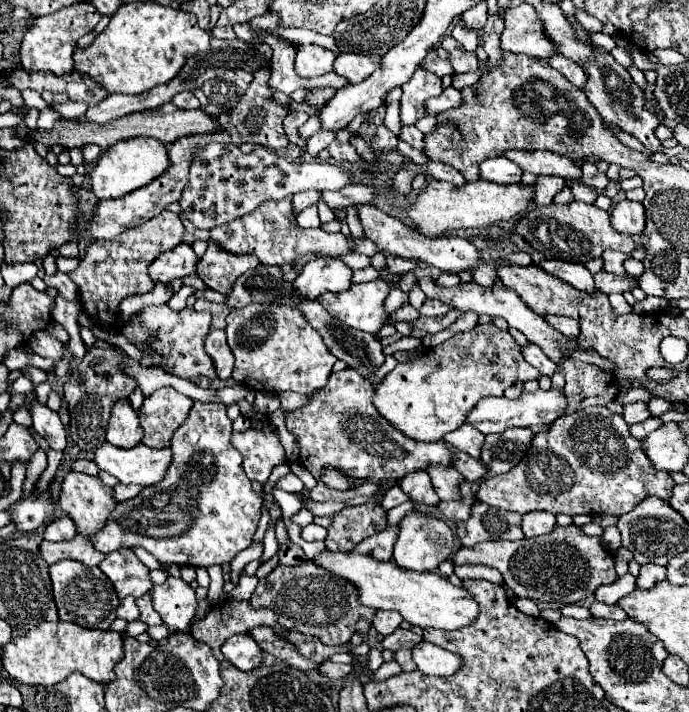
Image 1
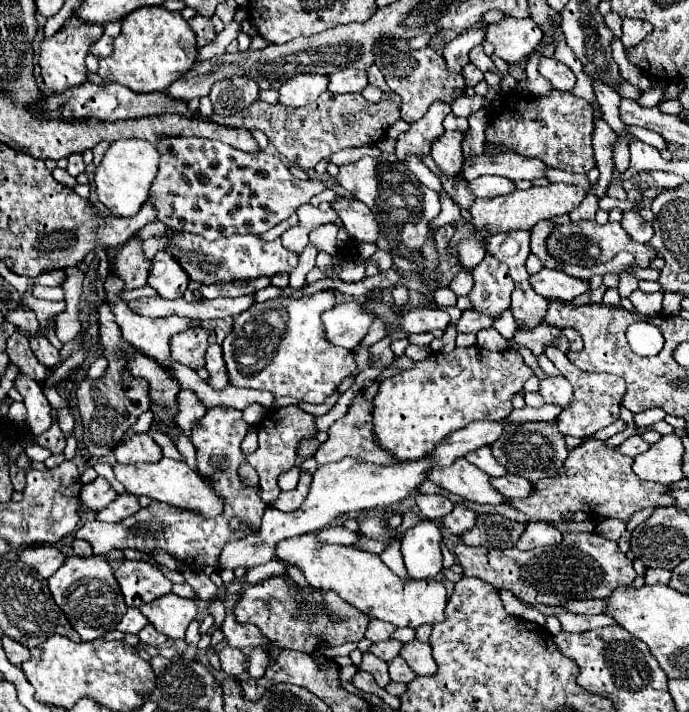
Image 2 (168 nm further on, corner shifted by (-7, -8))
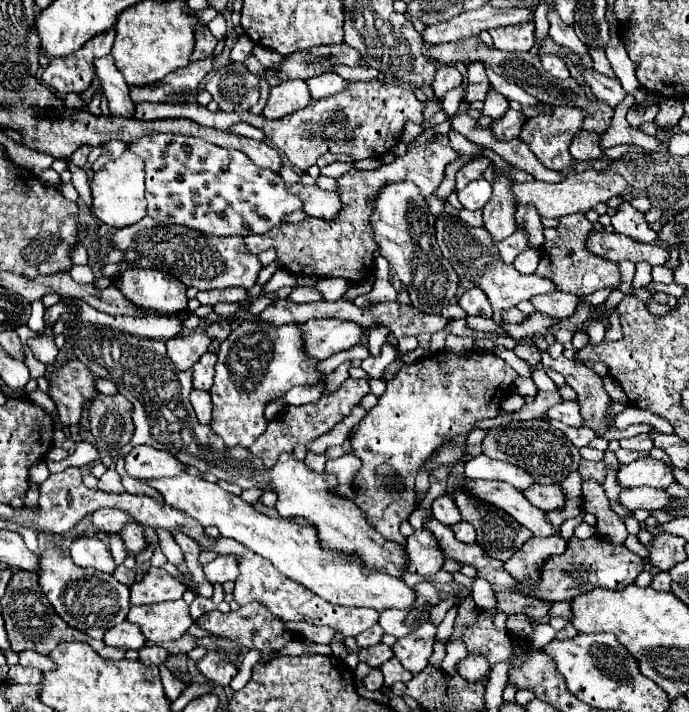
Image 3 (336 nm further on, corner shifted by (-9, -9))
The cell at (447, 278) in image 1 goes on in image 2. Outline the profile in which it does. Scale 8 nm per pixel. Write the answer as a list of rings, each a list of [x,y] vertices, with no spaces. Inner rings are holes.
[[[438,287],[434,291],[434,299],[438,303],[438,307],[446,307],[446,305],[456,305],[456,295],[450,287]]]

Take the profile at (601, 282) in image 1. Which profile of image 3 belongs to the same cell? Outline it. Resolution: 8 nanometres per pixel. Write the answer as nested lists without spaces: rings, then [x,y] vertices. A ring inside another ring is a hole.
[[[554,290],[552,294],[536,296],[530,302],[534,304],[534,308],[538,312],[544,312],[544,314],[550,314],[550,316],[556,316],[556,318],[568,318],[576,312],[578,298],[572,296],[572,294],[564,294],[564,292]]]

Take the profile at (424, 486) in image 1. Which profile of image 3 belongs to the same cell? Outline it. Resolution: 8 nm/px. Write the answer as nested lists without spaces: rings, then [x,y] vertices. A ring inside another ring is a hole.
[[[442,496],[442,498],[436,498],[432,502],[432,516],[446,526],[452,526],[452,524],[462,520],[460,512],[458,512],[458,508],[450,496]]]

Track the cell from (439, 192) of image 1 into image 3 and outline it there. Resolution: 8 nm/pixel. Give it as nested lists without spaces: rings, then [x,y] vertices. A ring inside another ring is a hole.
[[[604,168],[604,170],[586,170],[582,174],[568,176],[562,182],[556,182],[556,184],[542,182],[542,180],[516,184],[512,188],[512,192],[514,192],[518,204],[520,202],[534,204],[542,218],[562,218],[562,216],[568,216],[568,214],[574,214],[574,212],[586,214],[596,204],[606,202],[606,200],[610,200],[614,196],[620,196],[626,190],[626,186],[628,186],[626,178],[622,178],[614,168]]]

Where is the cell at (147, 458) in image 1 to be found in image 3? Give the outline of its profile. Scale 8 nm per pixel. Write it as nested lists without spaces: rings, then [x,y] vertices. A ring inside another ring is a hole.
[[[180,474],[174,478],[158,478],[148,480],[148,486],[156,488],[164,502],[190,514],[196,518],[204,528],[216,526],[222,536],[232,538],[240,544],[244,544],[248,550],[260,554],[262,558],[270,560],[278,572],[282,572],[286,578],[306,586],[316,596],[324,598],[330,604],[338,606],[364,606],[374,608],[378,612],[386,608],[398,608],[410,612],[414,608],[416,594],[412,588],[406,586],[404,580],[398,580],[384,572],[374,572],[370,576],[362,574],[362,562],[356,556],[346,556],[342,552],[322,550],[316,538],[316,530],[310,526],[300,526],[296,522],[284,520],[284,518],[270,518],[250,504],[246,504],[240,496],[234,496],[220,488],[218,484],[206,482],[198,476]]]

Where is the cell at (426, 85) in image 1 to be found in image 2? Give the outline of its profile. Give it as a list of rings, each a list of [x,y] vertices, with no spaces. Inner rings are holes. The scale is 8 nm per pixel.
[[[434,101],[426,115],[420,121],[414,121],[406,133],[398,137],[396,143],[396,155],[400,161],[404,161],[406,153],[412,151],[414,155],[420,153],[430,153],[430,145],[436,137],[444,133],[442,121],[450,113],[450,105],[444,101]]]

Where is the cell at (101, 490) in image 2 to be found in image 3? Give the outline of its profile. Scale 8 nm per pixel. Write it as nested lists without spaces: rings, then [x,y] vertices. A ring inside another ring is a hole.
[[[108,468],[102,474],[102,478],[98,480],[98,490],[102,490],[102,492],[124,492],[120,474],[114,468]]]

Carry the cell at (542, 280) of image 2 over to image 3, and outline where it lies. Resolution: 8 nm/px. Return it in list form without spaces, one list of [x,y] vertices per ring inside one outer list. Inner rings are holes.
[[[450,214],[438,216],[436,240],[444,258],[448,258],[448,262],[454,266],[454,272],[460,278],[466,278],[484,290],[484,294],[488,296],[494,308],[494,316],[500,316],[502,310],[514,308],[522,300],[530,300],[536,294],[546,294],[554,290],[554,284],[548,282],[548,278],[540,278],[536,274],[524,276],[518,270],[514,270],[514,266],[504,264],[500,254],[496,254],[496,244],[492,242],[492,234],[488,234],[488,230],[484,228],[468,226],[460,216],[450,216]]]

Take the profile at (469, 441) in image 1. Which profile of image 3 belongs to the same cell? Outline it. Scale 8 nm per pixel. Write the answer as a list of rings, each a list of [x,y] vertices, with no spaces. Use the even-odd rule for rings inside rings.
[[[484,454],[466,462],[466,478],[470,478],[470,480],[500,480],[500,482],[512,484],[518,490],[526,490],[536,482],[526,470],[520,470],[518,466],[512,466],[508,462],[492,460]]]

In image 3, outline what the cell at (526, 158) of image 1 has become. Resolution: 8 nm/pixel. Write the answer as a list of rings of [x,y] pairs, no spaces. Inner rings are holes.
[[[484,156],[466,162],[466,164],[456,172],[456,190],[462,190],[468,182],[480,178],[482,172],[484,172],[490,164],[492,164],[492,160],[488,160],[488,158],[484,158]]]

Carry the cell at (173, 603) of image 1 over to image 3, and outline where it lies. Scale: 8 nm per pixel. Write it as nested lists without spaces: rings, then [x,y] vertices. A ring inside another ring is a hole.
[[[184,600],[162,602],[156,606],[130,606],[126,620],[138,624],[146,640],[152,644],[178,640],[194,624]]]

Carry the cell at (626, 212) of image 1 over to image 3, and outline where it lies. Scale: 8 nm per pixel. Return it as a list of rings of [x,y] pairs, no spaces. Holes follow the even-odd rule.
[[[624,200],[616,214],[612,216],[612,226],[616,232],[636,240],[636,242],[656,242],[658,234],[654,230],[650,230],[648,222],[644,220],[644,214],[638,212],[628,200]]]

